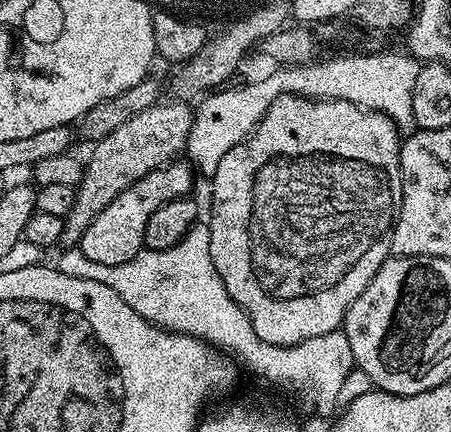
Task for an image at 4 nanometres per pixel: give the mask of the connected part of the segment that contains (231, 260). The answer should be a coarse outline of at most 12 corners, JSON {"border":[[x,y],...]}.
{"border":[[282,95],[210,187],[256,334],[343,326],[391,258],[400,132]]}

